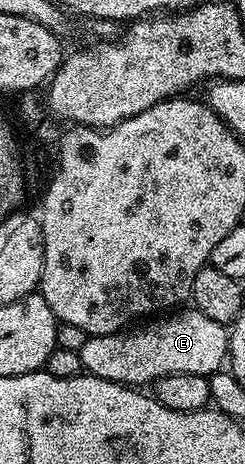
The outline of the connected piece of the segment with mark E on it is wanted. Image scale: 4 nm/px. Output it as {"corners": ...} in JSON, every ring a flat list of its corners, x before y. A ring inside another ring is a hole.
{"corners":[[185,308,146,320,119,333,86,336,80,352,82,370,90,377,130,387,149,387,167,375,186,373,208,377,218,372,227,361,229,329,215,323,215,319,207,319,207,315,198,309]]}

